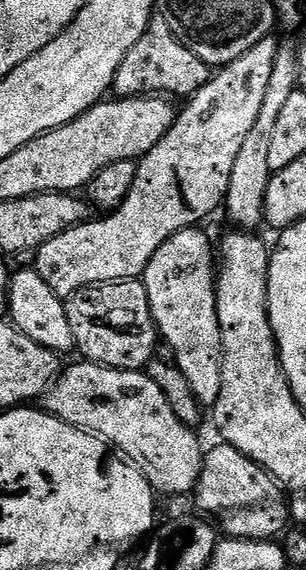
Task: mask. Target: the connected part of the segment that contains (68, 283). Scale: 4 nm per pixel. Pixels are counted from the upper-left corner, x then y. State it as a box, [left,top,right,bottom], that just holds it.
[34,42,281,298]

